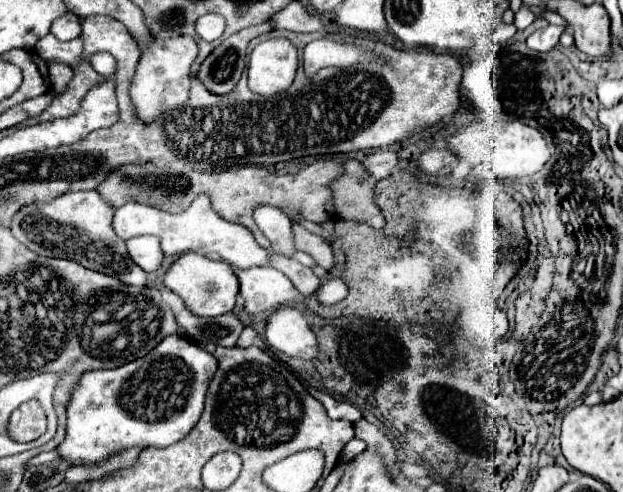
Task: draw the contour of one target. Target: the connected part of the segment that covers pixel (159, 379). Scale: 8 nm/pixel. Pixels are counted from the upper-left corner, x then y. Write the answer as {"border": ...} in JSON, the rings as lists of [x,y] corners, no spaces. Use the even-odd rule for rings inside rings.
{"border":[[[167,335],[153,351],[149,351],[145,357],[135,359],[131,363],[125,363],[117,369],[107,371],[87,371],[81,375],[77,385],[71,391],[71,399],[67,403],[67,435],[63,443],[57,447],[57,453],[69,461],[71,467],[77,465],[97,465],[129,447],[167,447],[171,443],[177,443],[189,435],[189,431],[197,425],[203,413],[205,393],[207,387],[217,371],[217,359],[201,349],[199,345],[187,341],[181,335]],[[181,383],[185,383],[183,391],[185,397],[177,397],[177,391],[181,389]]]}

